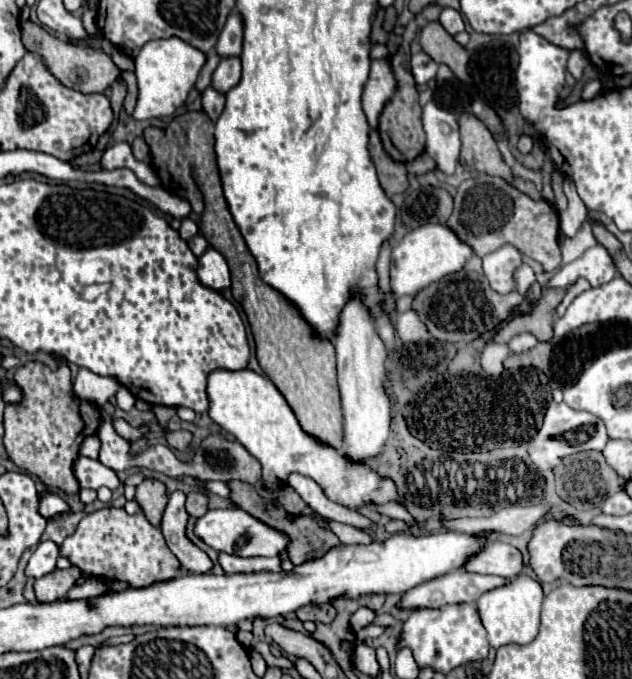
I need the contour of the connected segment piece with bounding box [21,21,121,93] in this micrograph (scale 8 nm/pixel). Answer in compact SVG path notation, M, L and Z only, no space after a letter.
M25 21L21 25L21 37L23 37L23 45L25 45L27 51L41 55L41 59L47 65L47 69L65 87L71 87L71 89L75 89L79 93L103 93L121 75L119 69L113 65L113 61L111 61L111 57L107 53L61 41L61 39L49 35L45 29L41 29L39 25L35 25L31 21Z

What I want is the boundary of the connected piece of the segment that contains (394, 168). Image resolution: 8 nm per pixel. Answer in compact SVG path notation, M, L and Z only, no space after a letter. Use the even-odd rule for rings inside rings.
M371 129L371 131L369 131L369 155L371 155L371 161L373 161L375 167L377 167L377 177L379 177L381 189L383 189L389 197L407 189L409 181L407 181L405 165L399 163L399 161L395 161L395 159L391 159L391 157L385 153L377 129Z

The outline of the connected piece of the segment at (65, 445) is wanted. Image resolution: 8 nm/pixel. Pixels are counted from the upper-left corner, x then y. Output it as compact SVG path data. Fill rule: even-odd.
M29 361L15 371L15 383L21 387L23 399L5 405L5 435L3 443L9 459L61 489L67 495L79 491L69 463L77 459L79 445L87 435L93 435L99 425L99 409L93 403L71 397L71 371L51 371L45 363Z

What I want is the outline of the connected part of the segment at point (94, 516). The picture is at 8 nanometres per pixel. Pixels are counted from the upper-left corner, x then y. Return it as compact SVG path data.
M103 507L87 513L79 521L75 533L63 541L61 555L85 571L79 583L93 575L111 581L127 581L131 587L147 587L155 581L181 575L177 557L165 547L161 529L151 525L143 513L129 515L123 507Z

